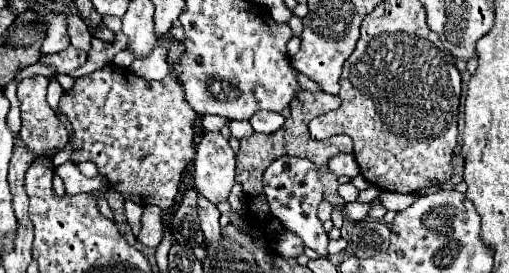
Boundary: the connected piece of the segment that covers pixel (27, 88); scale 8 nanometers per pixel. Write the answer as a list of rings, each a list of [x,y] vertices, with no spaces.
[[[35,75],[35,77],[29,77],[29,79],[23,79],[19,85],[17,85],[17,97],[19,97],[19,107],[21,107],[21,139],[23,143],[31,149],[31,153],[41,159],[41,157],[49,157],[49,153],[57,153],[61,151],[67,141],[69,141],[69,135],[67,135],[67,129],[63,127],[63,123],[55,117],[55,111],[51,109],[51,105],[47,103],[47,77],[43,75]]]

